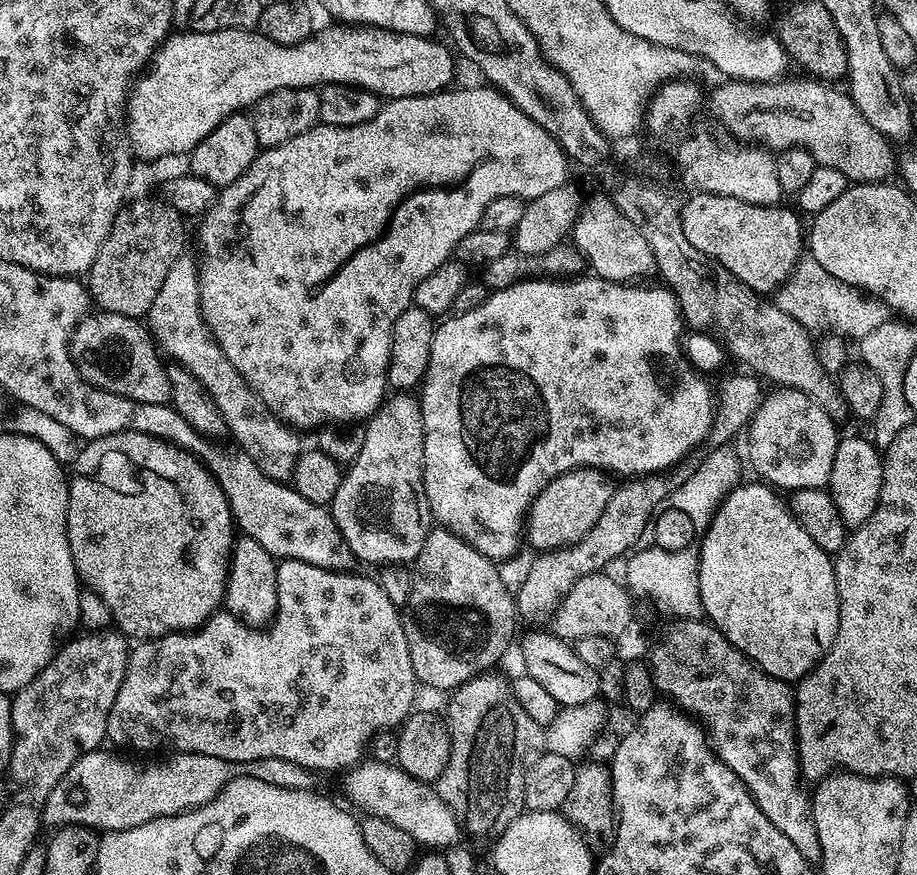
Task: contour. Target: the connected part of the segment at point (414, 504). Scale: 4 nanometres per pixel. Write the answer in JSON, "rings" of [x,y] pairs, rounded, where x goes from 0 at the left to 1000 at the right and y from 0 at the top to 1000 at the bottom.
{"rings":[[[432,450],[411,470],[410,474],[400,481],[397,493],[397,504],[395,505],[395,514],[390,514],[390,519],[378,531],[377,538],[374,541],[369,560],[364,565],[360,577],[362,591],[366,593],[369,606],[373,610],[375,621],[382,624],[385,637],[389,641],[398,640],[401,645],[445,645],[457,640],[462,629],[462,621],[466,618],[469,605],[472,602],[471,581],[467,577],[465,560],[462,559],[462,479],[460,478],[460,469],[458,467],[458,458],[449,450]]]}

